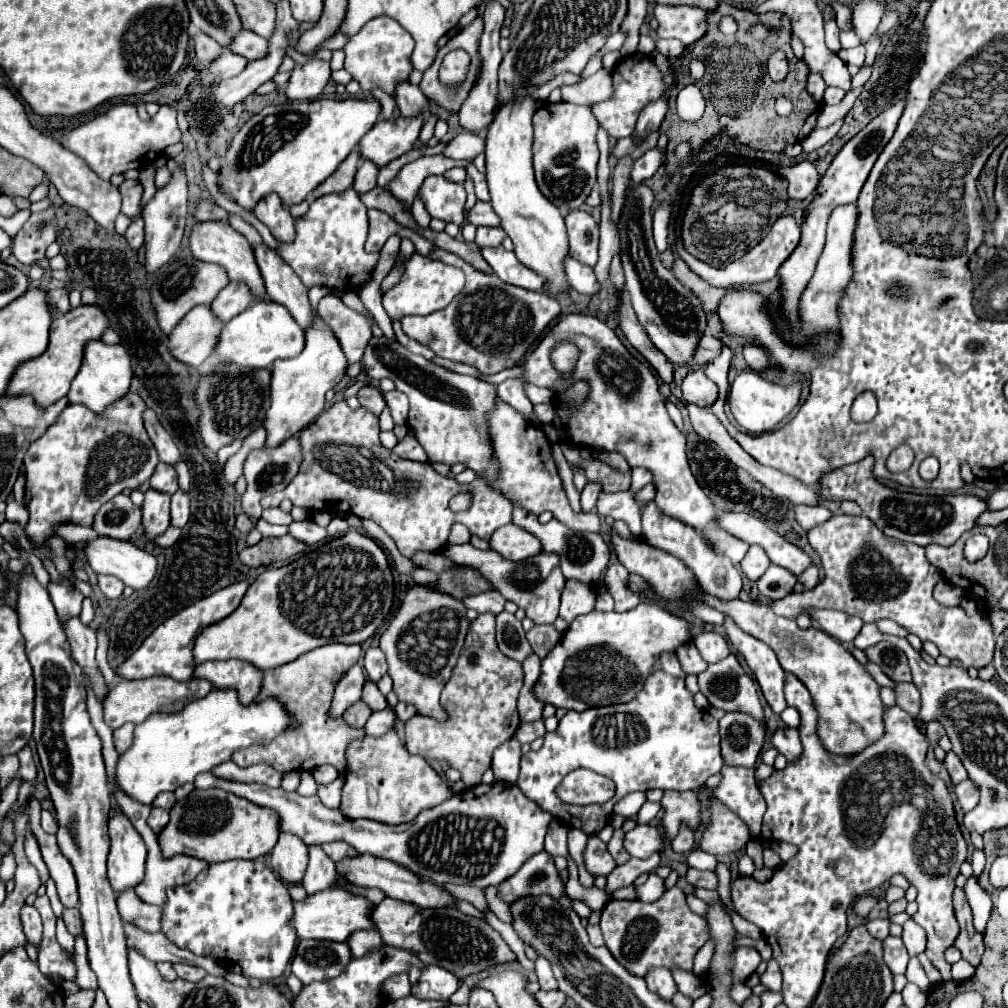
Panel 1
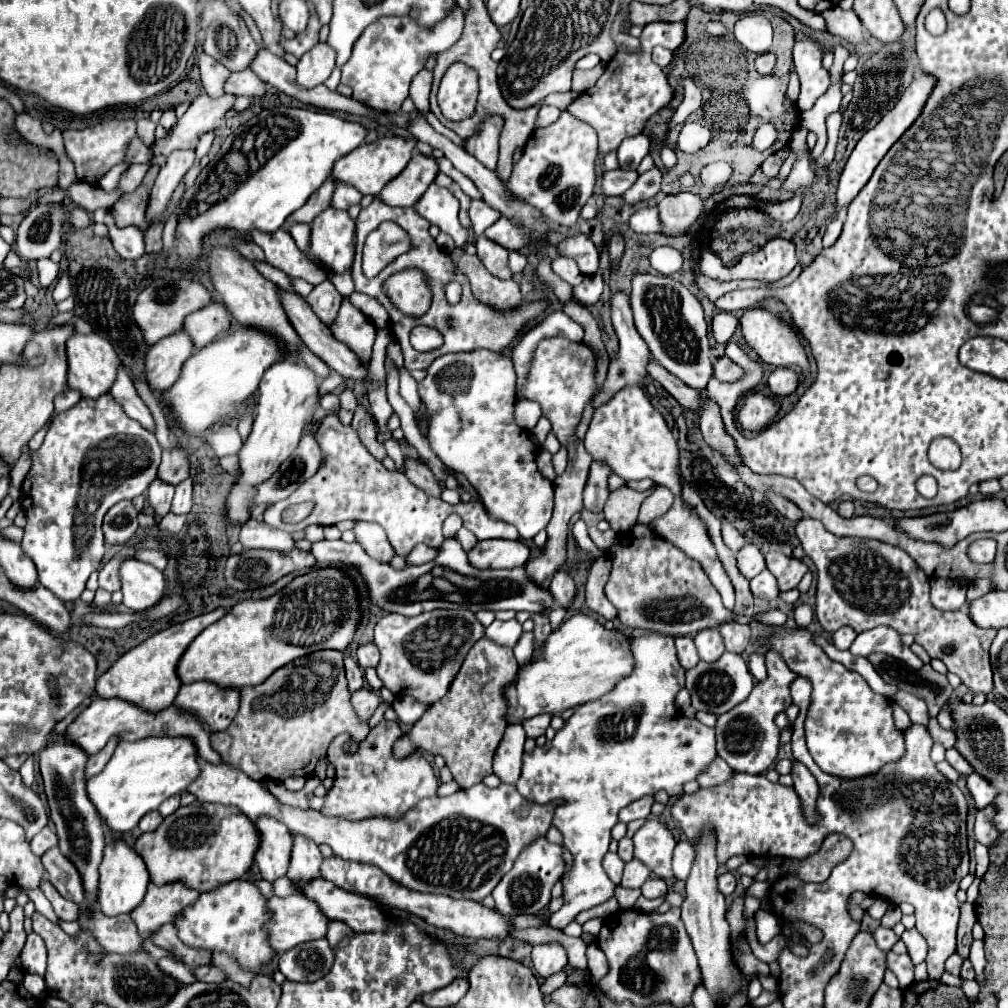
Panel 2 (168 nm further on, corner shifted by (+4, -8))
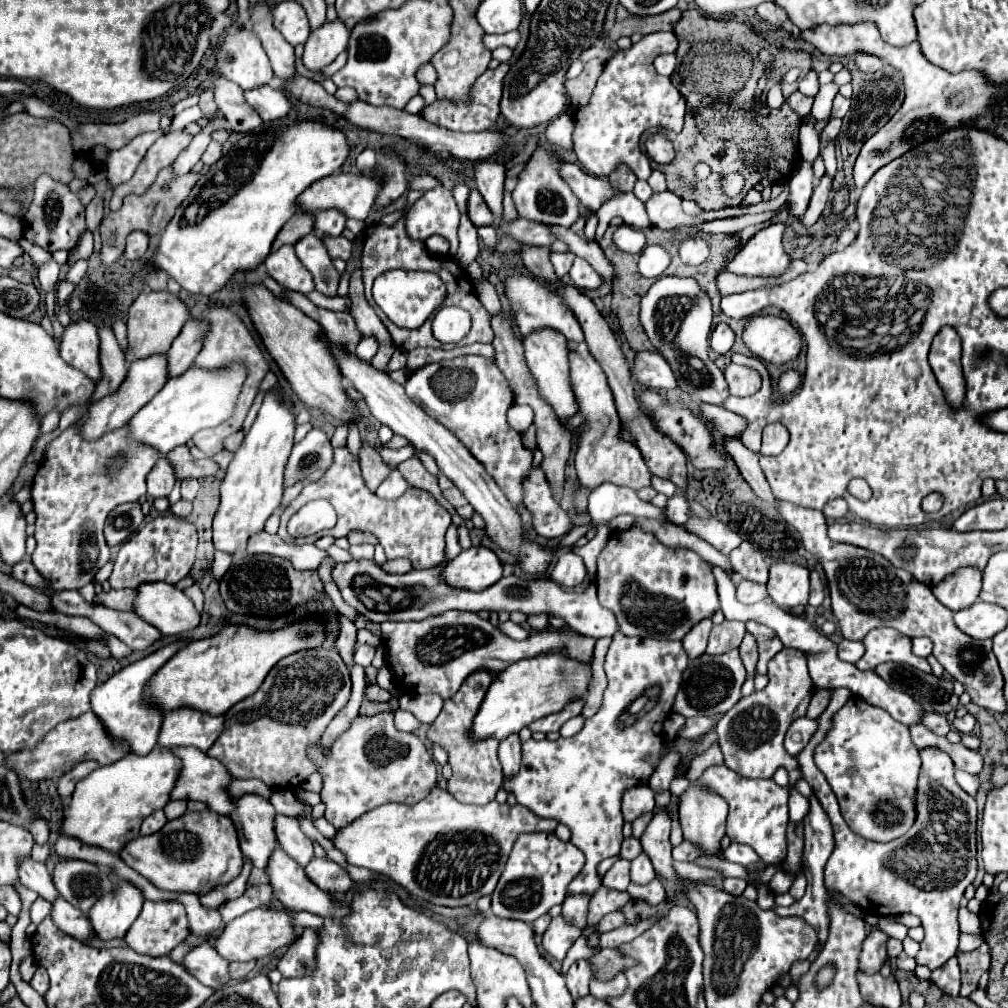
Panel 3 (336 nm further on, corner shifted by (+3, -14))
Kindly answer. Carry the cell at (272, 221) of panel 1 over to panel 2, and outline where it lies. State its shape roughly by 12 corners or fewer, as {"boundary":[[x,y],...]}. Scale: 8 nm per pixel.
{"boundary":[[286,229],[250,233],[266,261],[290,277],[312,285],[322,273],[294,243]]}

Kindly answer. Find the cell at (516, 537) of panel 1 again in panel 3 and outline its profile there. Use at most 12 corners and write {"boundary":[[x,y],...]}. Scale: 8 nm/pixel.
{"boundary":[[487,547],[461,551],[441,569],[453,589],[485,591],[503,575]]}

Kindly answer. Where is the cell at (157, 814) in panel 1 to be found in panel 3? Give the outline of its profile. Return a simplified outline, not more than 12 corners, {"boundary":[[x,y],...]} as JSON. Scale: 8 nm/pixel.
{"boundary":[[159,809],[141,827],[141,835],[157,833],[167,823]]}

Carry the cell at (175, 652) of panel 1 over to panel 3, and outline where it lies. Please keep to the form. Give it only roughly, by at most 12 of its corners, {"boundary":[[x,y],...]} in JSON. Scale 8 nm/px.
{"boundary":[[185,643],[131,663],[91,693],[107,737],[129,753],[157,745],[163,713],[143,707],[145,679]]}

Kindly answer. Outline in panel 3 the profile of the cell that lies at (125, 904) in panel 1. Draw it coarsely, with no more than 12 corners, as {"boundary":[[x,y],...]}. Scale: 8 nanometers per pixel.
{"boundary":[[209,943],[183,959],[203,985],[219,989],[231,981],[229,961]]}

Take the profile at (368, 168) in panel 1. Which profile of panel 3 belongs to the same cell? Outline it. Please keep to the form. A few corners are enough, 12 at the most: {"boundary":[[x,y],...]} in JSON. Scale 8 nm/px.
{"boundary":[[339,211],[315,215],[313,233],[319,239],[337,237],[345,229]]}

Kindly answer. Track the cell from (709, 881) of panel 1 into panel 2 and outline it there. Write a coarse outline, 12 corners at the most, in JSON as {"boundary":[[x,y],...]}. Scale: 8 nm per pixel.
{"boundary":[[732,873],[718,875],[718,889],[730,895],[736,887]]}

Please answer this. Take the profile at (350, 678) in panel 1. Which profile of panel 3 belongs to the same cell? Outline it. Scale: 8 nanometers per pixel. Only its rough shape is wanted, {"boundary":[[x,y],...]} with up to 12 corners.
{"boundary":[[337,613],[339,635],[335,647],[347,665],[353,663],[357,629]]}

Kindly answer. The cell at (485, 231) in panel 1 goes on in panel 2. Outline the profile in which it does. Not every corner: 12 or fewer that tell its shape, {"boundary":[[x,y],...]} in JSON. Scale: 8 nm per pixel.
{"boundary":[[500,217],[484,237],[504,249],[522,249],[526,235]]}

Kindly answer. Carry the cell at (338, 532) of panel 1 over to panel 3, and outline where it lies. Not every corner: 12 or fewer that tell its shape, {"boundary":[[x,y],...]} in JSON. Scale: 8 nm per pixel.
{"boundary":[[368,543],[351,545],[355,559],[372,560],[375,547]]}

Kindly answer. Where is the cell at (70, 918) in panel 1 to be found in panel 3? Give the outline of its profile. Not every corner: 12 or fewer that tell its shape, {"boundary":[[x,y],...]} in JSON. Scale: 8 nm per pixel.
{"boundary":[[19,861],[19,879],[49,903],[57,895],[45,863]]}

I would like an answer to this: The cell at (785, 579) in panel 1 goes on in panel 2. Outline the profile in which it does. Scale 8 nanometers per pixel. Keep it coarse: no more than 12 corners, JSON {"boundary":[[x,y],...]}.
{"boundary":[[766,569],[750,581],[750,591],[766,601],[778,599],[776,577]]}

